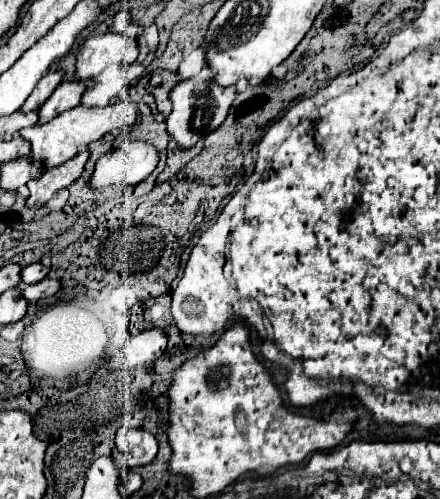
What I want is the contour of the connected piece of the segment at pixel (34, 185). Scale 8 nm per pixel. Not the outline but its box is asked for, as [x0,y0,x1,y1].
[27,151,89,207]

